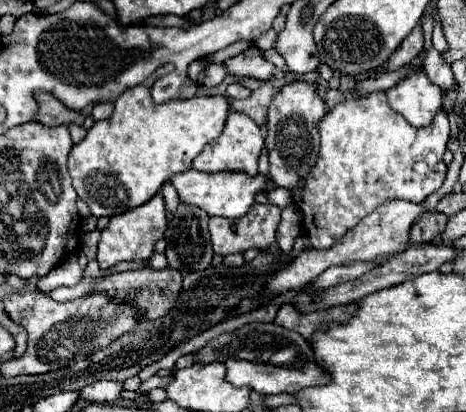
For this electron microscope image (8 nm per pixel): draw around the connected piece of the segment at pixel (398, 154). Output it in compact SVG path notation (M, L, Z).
M386 92L346 100L320 122L320 154L310 174L300 182L302 200L294 200L294 204L312 216L316 228L340 238L390 198L422 202L446 180L448 168L442 156L448 134L450 124L444 110L430 126L414 128L388 106Z

